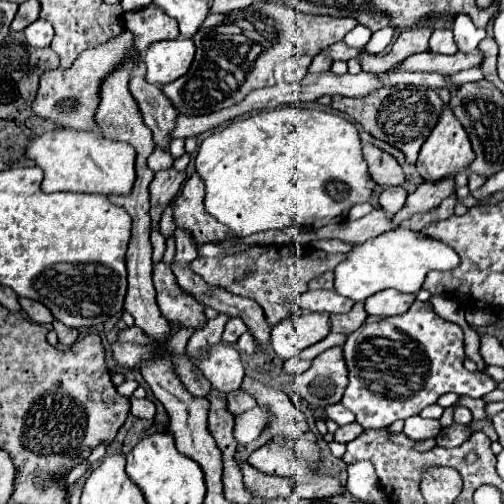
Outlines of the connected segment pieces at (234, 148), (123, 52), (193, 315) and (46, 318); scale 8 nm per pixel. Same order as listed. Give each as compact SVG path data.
M293 106L263 110L213 132L201 142L197 152L195 170L205 184L205 210L239 238L261 230L283 230L301 224L321 228L331 220L343 218L353 204L371 198L371 178L367 162L363 160L357 128L331 112Z
M125 30L119 38L113 38L113 42L107 42L103 46L83 52L69 70L57 68L43 74L41 86L33 104L33 112L53 122L55 126L75 128L75 130L97 130L93 116L95 116L95 106L99 104L101 80L105 74L109 74L109 70L119 66L119 62L131 54L135 54L133 38L131 38L131 32Z
M163 260L153 266L153 282L157 290L157 306L169 322L179 322L181 328L193 330L203 326L203 322L207 320L203 306L177 286L173 272Z
M19 298L19 304L23 308L23 312L37 324L51 324L53 322L53 314L41 304L41 302L35 302L35 300L29 300L29 298Z

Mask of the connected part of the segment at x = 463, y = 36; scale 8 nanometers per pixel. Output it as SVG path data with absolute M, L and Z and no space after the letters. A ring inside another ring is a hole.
M457 14L453 20L453 34L455 44L461 52L471 52L477 48L477 44L485 38L485 30L479 30L469 14Z

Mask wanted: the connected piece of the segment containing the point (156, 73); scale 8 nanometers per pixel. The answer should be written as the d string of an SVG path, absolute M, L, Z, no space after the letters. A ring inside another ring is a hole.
M189 38L161 40L149 46L143 62L147 66L147 82L169 84L181 78L195 56L195 44Z

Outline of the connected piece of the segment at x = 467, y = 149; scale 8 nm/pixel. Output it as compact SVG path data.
M443 108L437 126L433 128L433 132L429 134L429 138L421 146L419 160L417 160L415 166L417 166L417 172L421 174L423 180L437 182L439 178L445 178L447 174L461 172L463 168L467 168L473 162L473 158L475 158L475 154L471 150L471 142L467 138L467 132L463 130L461 122L455 118L455 114L449 108Z

